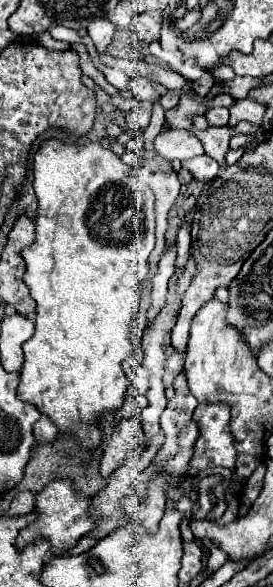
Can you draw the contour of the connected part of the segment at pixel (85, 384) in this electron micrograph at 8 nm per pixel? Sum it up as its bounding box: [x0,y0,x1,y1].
[18,140,154,448]

